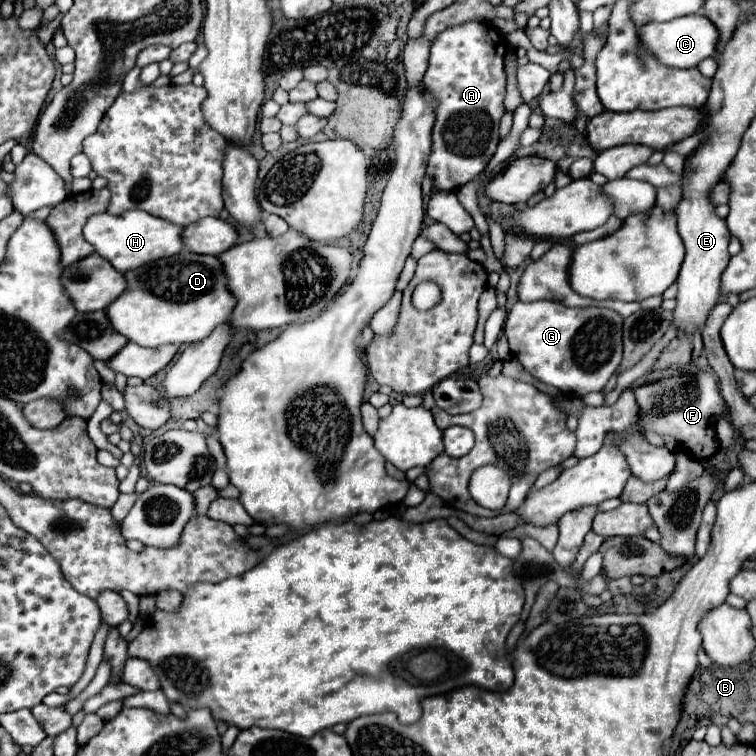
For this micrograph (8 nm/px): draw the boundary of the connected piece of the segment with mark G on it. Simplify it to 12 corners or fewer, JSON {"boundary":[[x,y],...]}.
{"boundary":[[517,301],[503,331],[533,377],[583,397],[619,367],[621,315]]}

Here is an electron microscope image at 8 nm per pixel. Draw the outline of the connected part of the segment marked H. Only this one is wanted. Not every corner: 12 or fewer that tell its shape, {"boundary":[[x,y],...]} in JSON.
{"boundary":[[131,209],[83,237],[117,271],[177,255],[183,227]]}

